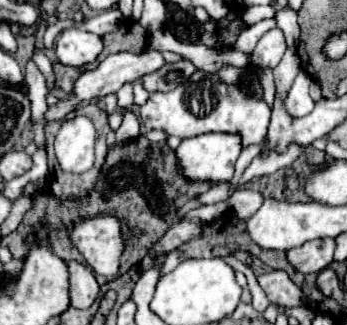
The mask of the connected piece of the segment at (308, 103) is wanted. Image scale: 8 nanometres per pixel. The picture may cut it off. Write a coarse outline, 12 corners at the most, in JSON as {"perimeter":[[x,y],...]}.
{"perimeter":[[301,71],[287,93],[285,107],[295,119],[313,111],[311,77]]}

